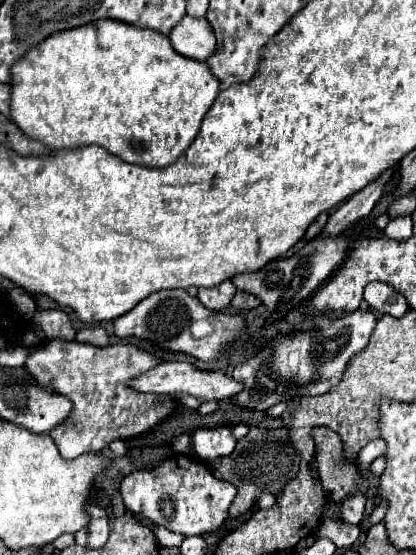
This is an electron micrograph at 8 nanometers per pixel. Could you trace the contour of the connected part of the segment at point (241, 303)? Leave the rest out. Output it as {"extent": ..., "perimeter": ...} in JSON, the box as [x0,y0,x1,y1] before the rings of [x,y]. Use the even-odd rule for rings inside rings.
{"extent":[230,291,260,309],"perimeter":[[[236,291],[236,295],[232,297],[232,303],[230,303],[234,309],[254,309],[260,305],[258,297],[254,297],[252,293],[246,293],[246,291]]]}

